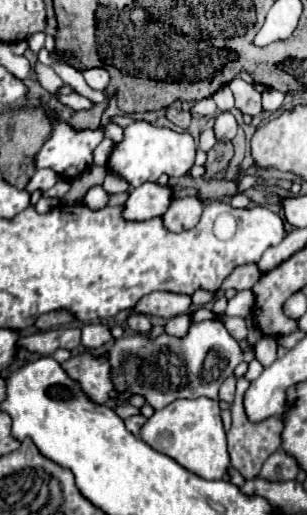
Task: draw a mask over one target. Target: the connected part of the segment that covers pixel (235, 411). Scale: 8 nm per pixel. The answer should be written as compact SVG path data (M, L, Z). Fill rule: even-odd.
M241 377L237 381L237 393L235 393L235 401L233 401L233 407L231 407L233 425L231 425L231 431L227 433L227 439L229 439L231 465L235 469L239 469L245 479L251 479L251 477L259 475L265 459L281 447L281 433L283 433L285 423L281 421L281 417L271 417L265 423L249 423L249 419L245 417L245 411L243 411L243 393L245 393L247 387L249 387L249 381Z

